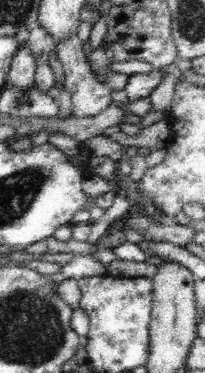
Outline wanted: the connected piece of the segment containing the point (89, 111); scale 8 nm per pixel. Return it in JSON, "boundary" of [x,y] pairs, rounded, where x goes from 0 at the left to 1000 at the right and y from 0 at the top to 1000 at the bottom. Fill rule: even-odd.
{"boundary":[[[376,91],[283,126],[283,147],[317,190],[312,233],[346,252],[356,308],[380,316],[483,308],[532,284],[546,244],[468,212]]]}

